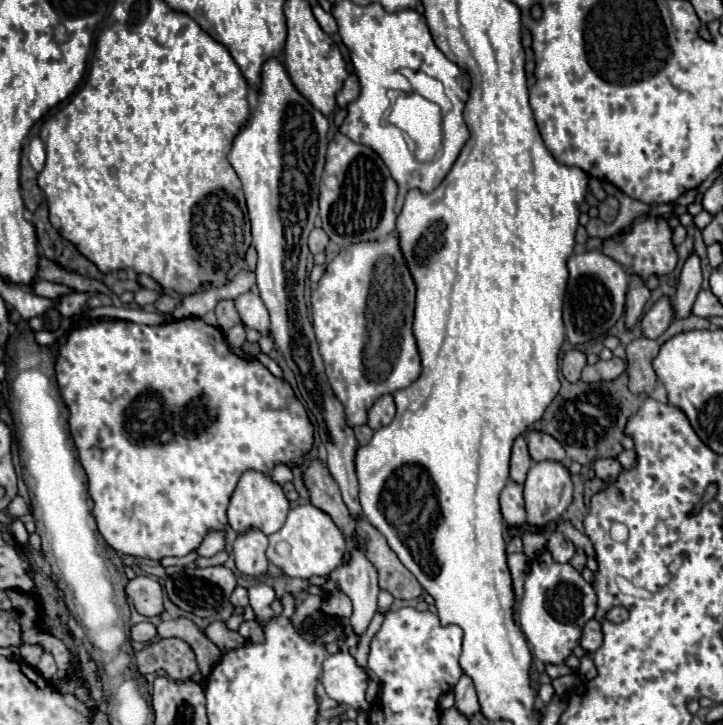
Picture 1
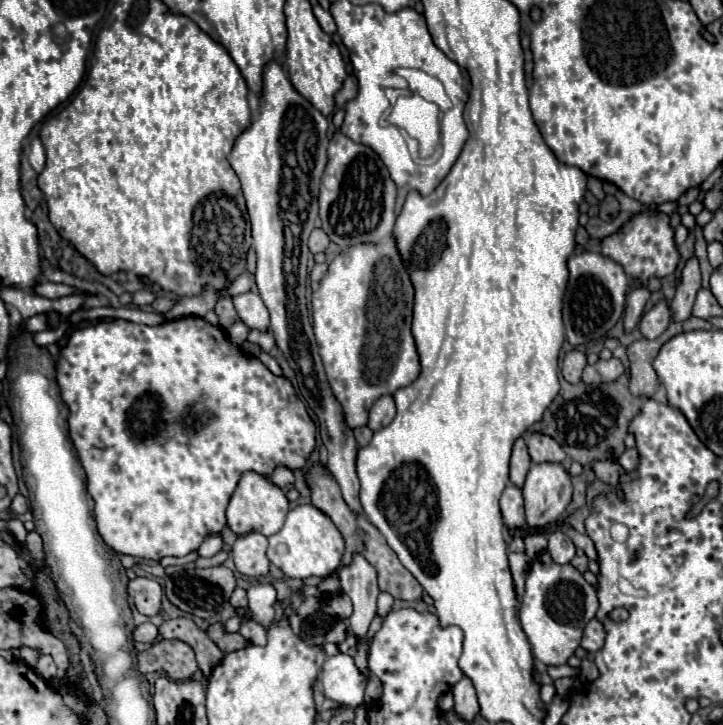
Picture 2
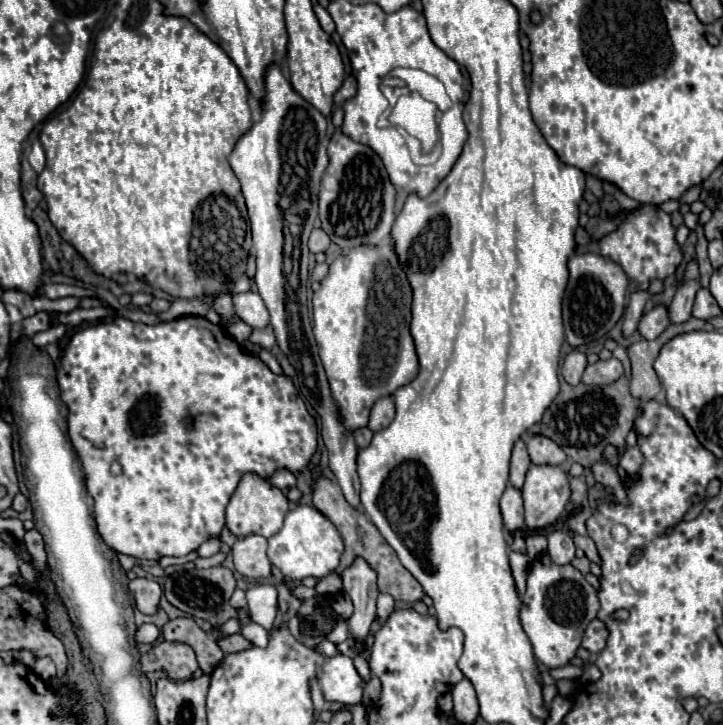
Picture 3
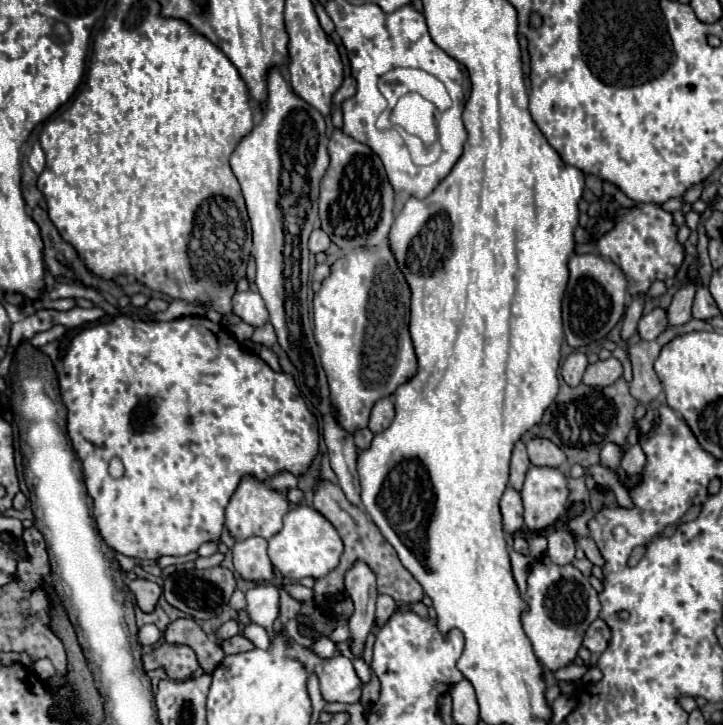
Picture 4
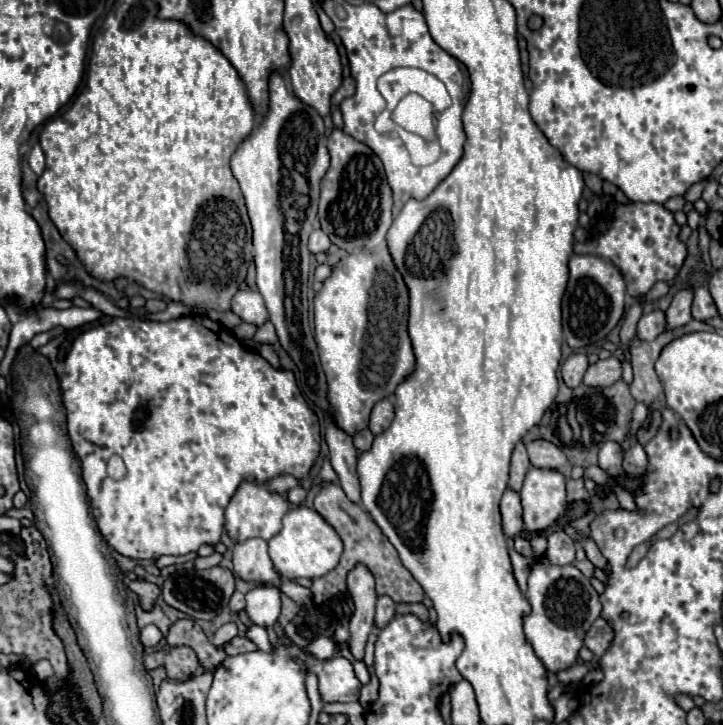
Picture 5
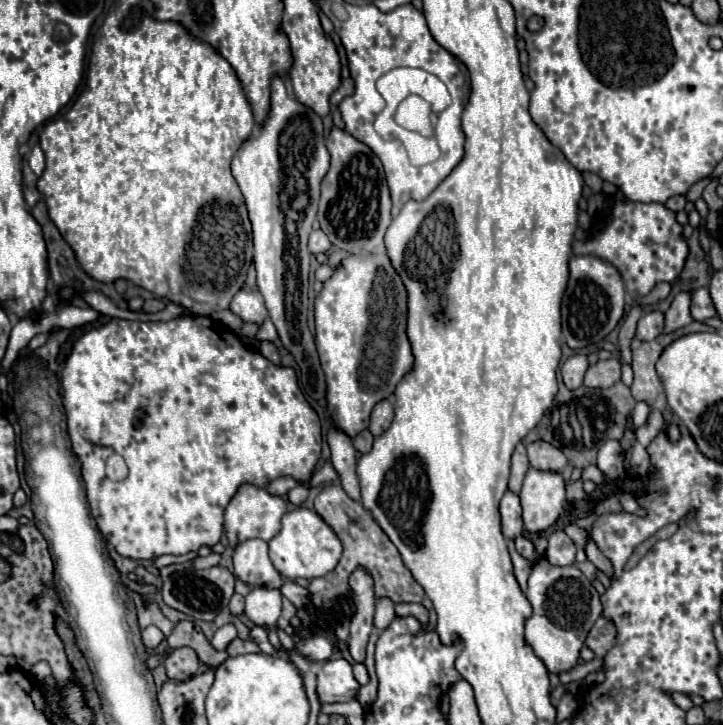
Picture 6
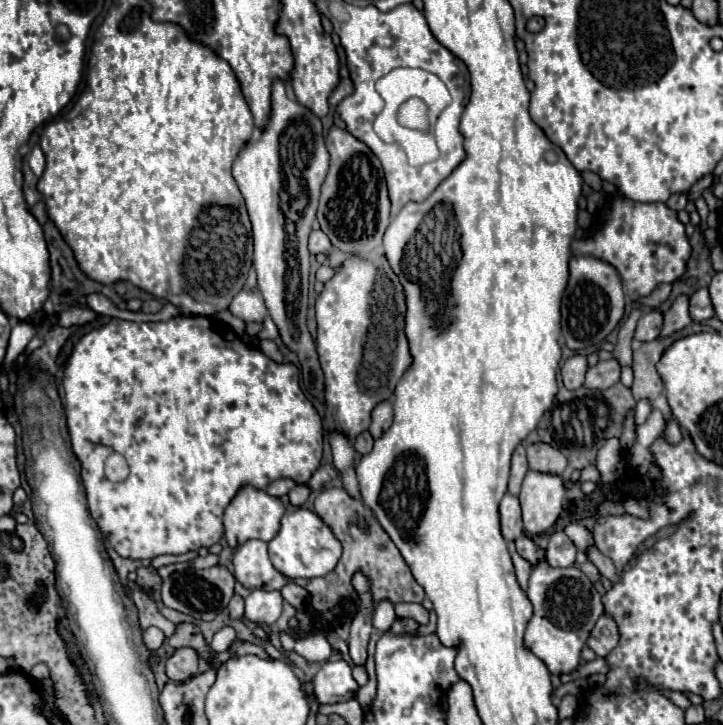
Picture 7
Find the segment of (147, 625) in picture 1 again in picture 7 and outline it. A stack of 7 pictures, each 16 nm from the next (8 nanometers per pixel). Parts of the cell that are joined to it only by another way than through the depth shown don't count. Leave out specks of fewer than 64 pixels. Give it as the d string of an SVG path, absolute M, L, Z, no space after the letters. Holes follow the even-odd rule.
M150 626L150 628L146 628L146 630L142 632L142 640L144 640L144 644L148 646L148 650L158 650L158 648L166 642L166 636L164 636L158 628Z

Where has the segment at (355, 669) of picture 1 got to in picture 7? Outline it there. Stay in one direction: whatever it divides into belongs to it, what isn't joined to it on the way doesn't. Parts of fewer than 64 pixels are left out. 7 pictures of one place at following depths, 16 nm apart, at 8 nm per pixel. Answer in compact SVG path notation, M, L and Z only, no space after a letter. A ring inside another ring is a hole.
M328 660L322 664L322 668L316 672L316 698L320 704L336 704L336 702L346 702L350 698L354 698L358 690L356 680L352 678L352 666L346 660Z

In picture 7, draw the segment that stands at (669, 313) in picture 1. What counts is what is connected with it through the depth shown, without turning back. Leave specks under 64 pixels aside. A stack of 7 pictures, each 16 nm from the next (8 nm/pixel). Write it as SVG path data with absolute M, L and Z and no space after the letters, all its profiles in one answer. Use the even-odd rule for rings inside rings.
M654 310L654 312L644 314L644 316L638 320L638 328L636 328L634 338L640 340L640 342L656 340L658 334L660 334L660 330L662 330L662 322L664 322L664 316L662 316L660 310Z

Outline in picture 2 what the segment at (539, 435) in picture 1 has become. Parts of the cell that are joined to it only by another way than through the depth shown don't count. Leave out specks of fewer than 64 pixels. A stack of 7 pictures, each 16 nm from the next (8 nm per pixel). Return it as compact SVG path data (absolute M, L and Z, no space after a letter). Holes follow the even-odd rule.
M532 432L526 442L528 442L530 458L534 462L564 462L564 458L566 458L560 444L556 444L556 440L552 440L550 436Z

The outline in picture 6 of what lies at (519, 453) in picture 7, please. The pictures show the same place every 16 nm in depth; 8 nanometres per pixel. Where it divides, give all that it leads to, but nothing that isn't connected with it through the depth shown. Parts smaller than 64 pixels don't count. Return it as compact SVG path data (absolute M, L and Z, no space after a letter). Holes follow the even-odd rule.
M520 442L520 444L516 446L516 450L514 450L514 454L512 454L512 468L510 468L510 482L508 482L508 488L510 488L512 492L516 492L516 494L520 492L522 480L524 480L528 468L530 468L530 464L528 464L526 448L524 448L524 444Z

